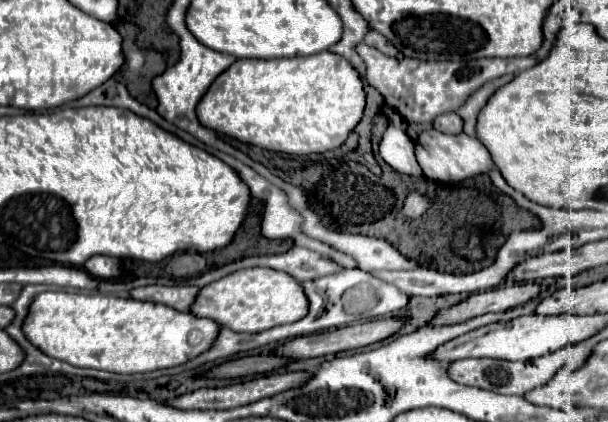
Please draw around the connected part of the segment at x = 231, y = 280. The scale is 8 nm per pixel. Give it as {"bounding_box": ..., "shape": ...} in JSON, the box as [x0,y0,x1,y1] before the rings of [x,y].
{"bounding_box":[190,268,308,332],"shape":[[[246,268],[204,286],[190,312],[194,316],[210,318],[222,328],[230,328],[234,332],[262,332],[272,326],[290,324],[304,318],[308,312],[308,298],[304,296],[300,284],[286,272],[270,268]]]}

